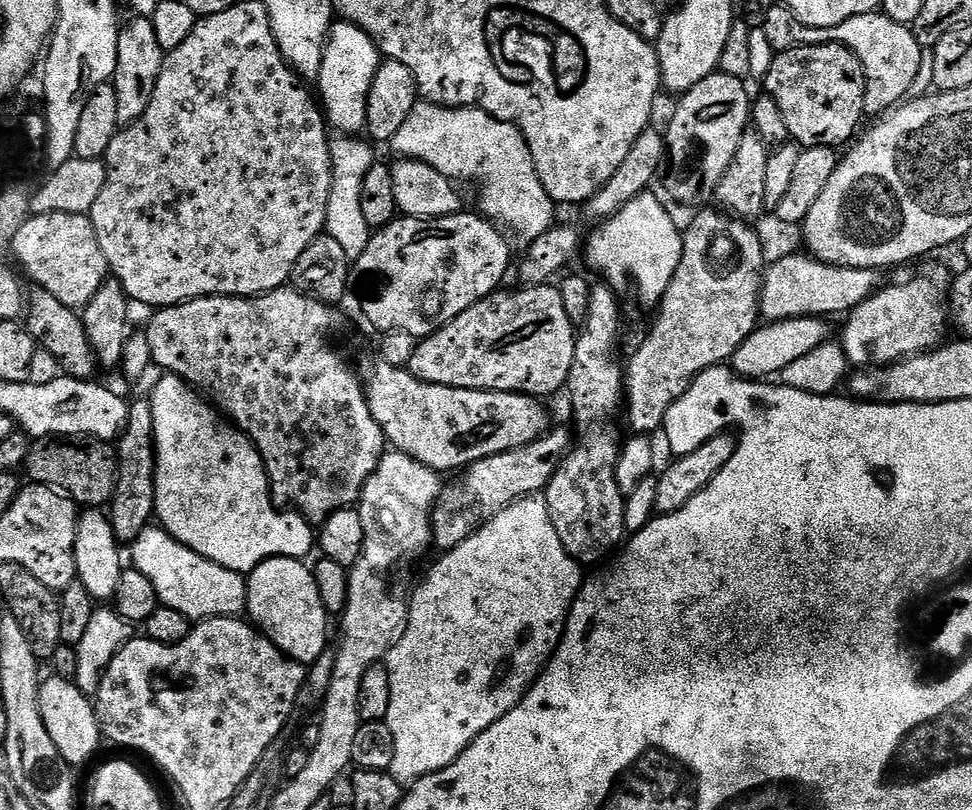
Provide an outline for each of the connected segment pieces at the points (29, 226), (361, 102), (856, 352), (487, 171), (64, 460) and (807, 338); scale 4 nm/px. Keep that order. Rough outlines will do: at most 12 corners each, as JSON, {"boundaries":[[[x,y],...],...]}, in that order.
{"boundaries":[[[29,215],[10,241],[33,285],[83,310],[109,279],[87,215]],[[333,23],[318,96],[327,123],[365,131],[381,63],[363,30]],[[928,264],[847,313],[849,365],[945,343],[953,273]],[[417,102],[390,148],[480,187],[525,242],[553,227],[530,146],[481,108]],[[96,436],[35,441],[26,473],[85,509],[116,489],[116,450]],[[827,319],[761,323],[731,367],[746,380],[775,377],[829,343]]]}

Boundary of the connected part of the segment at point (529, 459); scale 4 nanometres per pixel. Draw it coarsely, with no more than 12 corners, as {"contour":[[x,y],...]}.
{"contour":[[553,427],[468,465],[432,512],[435,547],[466,542],[543,493],[573,444]]}

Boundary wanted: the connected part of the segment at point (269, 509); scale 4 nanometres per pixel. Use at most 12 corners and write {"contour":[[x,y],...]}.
{"contour":[[181,376],[150,393],[159,527],[226,570],[314,552],[255,444]]}

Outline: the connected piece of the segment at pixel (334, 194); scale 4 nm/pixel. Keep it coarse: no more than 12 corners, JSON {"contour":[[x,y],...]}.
{"contour":[[364,138],[332,140],[327,235],[352,262],[373,234],[362,181],[374,163]]}

